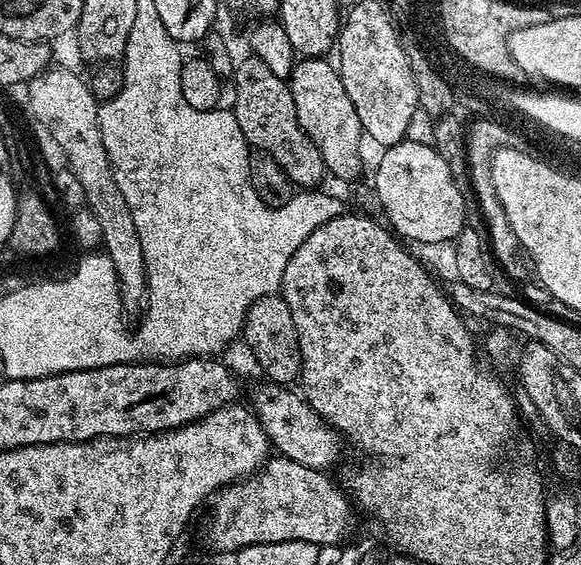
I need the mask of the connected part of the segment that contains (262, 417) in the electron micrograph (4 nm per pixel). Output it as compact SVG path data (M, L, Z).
M276 383L264 384L254 391L251 408L269 437L270 446L280 456L295 463L303 463L303 467L322 471L332 470L332 465L341 457L341 434L307 404L300 392L292 393L292 388Z

